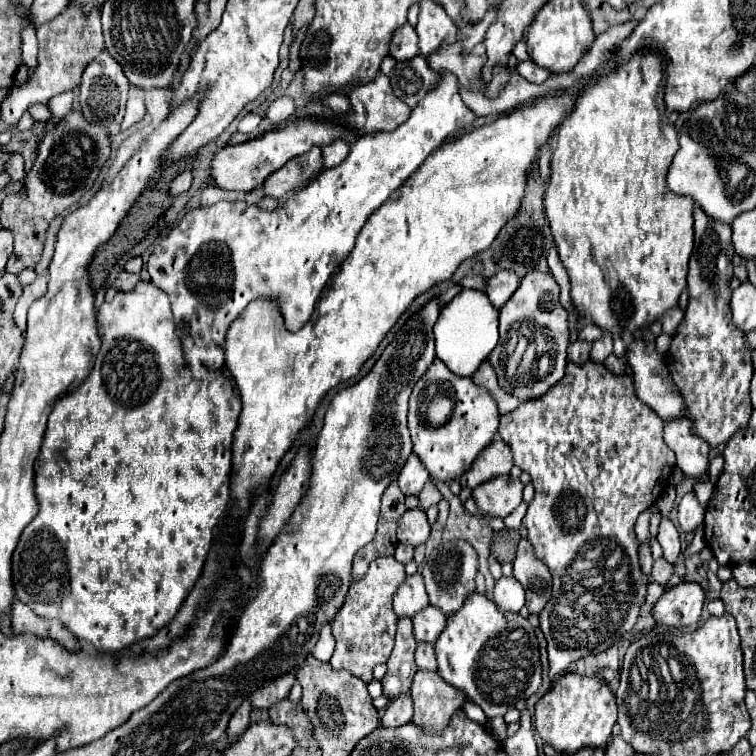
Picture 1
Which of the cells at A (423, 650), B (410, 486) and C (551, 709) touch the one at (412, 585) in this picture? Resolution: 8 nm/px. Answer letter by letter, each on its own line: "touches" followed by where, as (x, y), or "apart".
A: apart
B: apart
C: apart

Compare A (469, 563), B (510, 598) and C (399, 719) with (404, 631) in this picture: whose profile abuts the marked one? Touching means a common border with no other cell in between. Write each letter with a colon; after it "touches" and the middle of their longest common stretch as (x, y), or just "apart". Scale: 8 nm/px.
A: apart
B: apart
C: touches (400, 695)

